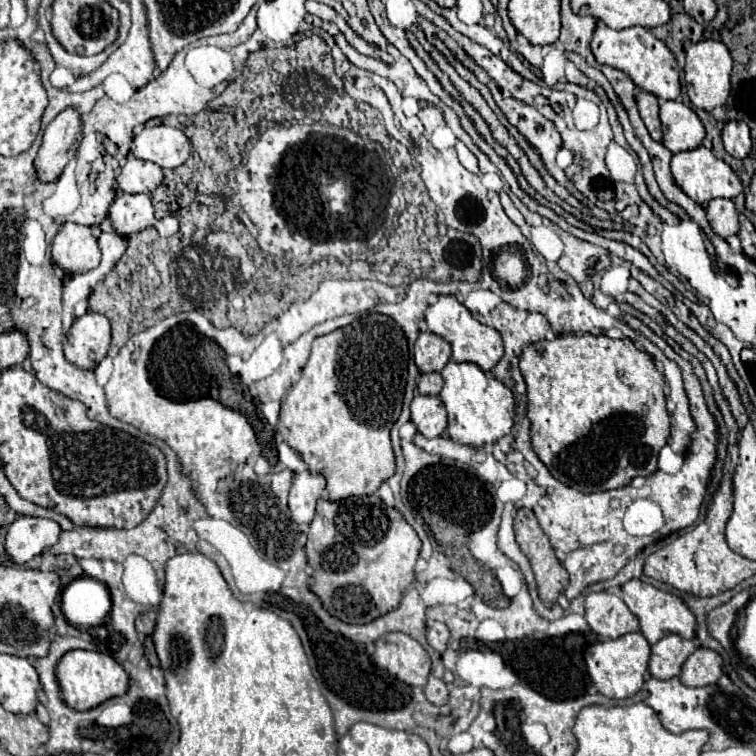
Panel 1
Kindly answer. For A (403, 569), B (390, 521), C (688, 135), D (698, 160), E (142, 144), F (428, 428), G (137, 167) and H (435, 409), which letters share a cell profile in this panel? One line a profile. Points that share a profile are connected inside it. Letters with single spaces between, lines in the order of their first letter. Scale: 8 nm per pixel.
A B
C
D
E
F H
G

